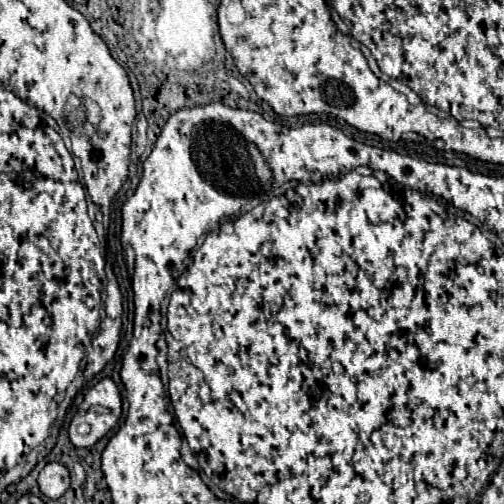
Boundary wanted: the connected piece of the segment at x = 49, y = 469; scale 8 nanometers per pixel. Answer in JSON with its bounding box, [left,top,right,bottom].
[39,462,69,498]

